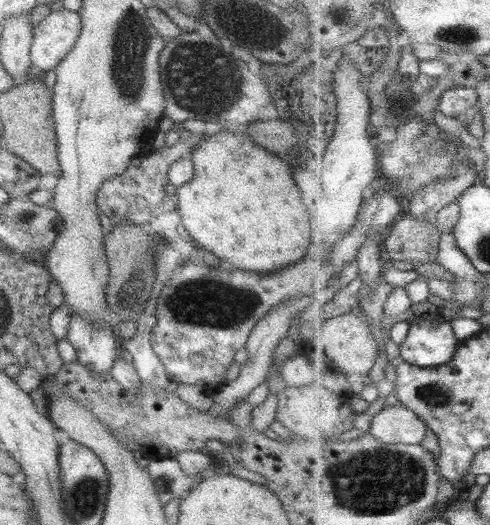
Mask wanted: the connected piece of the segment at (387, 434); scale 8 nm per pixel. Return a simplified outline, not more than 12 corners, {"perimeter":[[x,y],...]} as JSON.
{"perimeter":[[398,402],[372,418],[369,434],[385,444],[421,445],[418,414]]}

